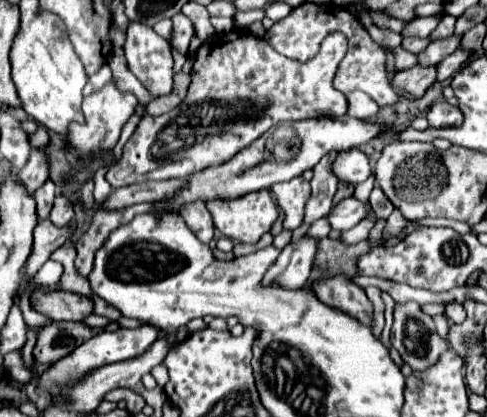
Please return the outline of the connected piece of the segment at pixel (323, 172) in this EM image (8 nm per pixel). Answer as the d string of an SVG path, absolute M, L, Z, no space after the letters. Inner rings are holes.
M326 155L326 159L322 159L322 163L318 163L314 167L314 177L310 181L312 197L306 205L304 225L312 225L316 219L324 217L332 209L332 201L338 191L338 179L332 173L334 159L336 159L336 155Z

